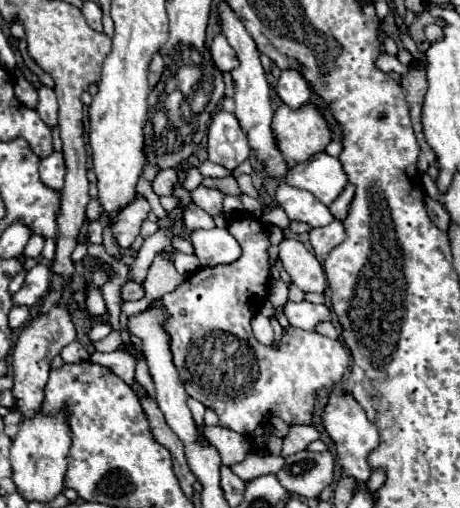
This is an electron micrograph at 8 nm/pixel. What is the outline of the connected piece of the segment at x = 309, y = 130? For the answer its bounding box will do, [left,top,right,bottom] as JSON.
[273,101,333,167]

